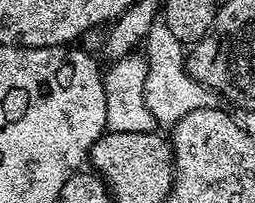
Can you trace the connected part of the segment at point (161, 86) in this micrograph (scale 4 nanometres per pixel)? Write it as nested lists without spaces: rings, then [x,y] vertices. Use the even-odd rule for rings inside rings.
[[[157,20],[152,24],[144,41],[144,57],[146,59],[144,104],[148,104],[148,112],[152,112],[154,121],[159,127],[173,127],[175,122],[188,116],[188,112],[196,112],[215,105],[214,91],[200,84],[185,70],[184,44],[176,40],[176,36],[172,36],[172,31],[166,27],[165,22]]]

